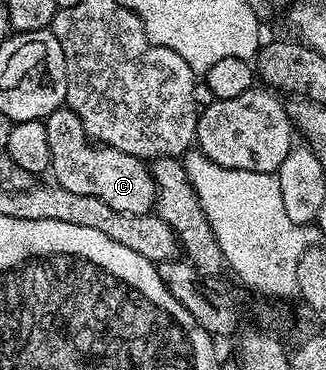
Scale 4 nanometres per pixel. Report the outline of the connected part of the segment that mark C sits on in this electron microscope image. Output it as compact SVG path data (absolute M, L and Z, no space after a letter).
M65 105L47 115L44 122L48 133L49 174L54 175L53 182L57 186L68 189L68 193L97 197L99 201L104 201L104 205L116 209L116 213L149 215L155 210L154 176L143 160L88 141L82 122Z

